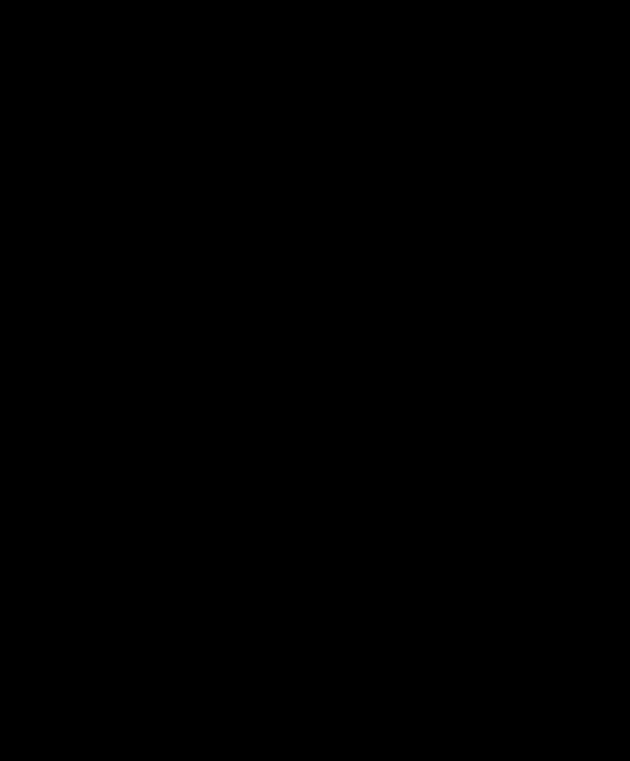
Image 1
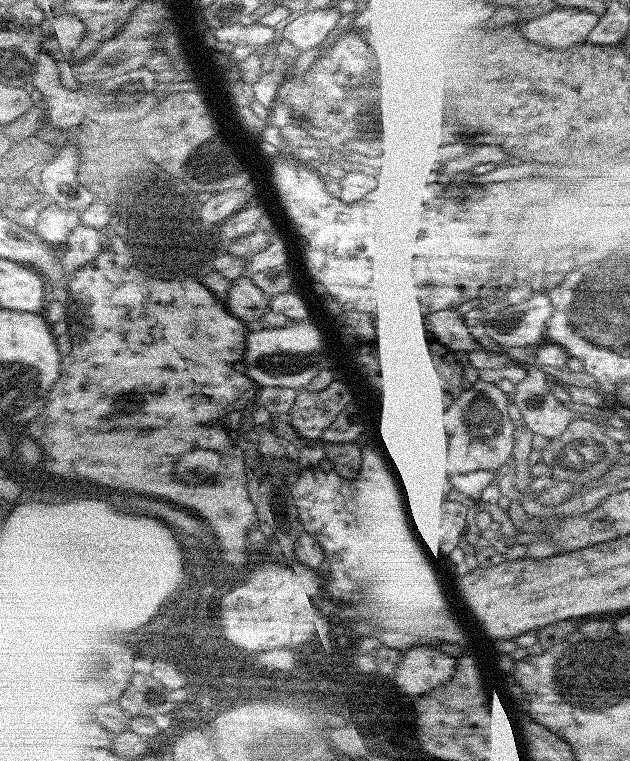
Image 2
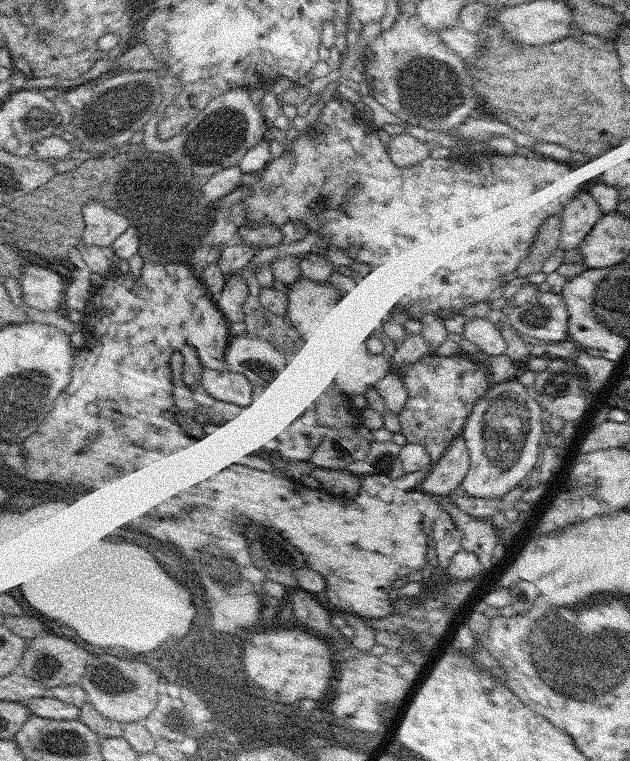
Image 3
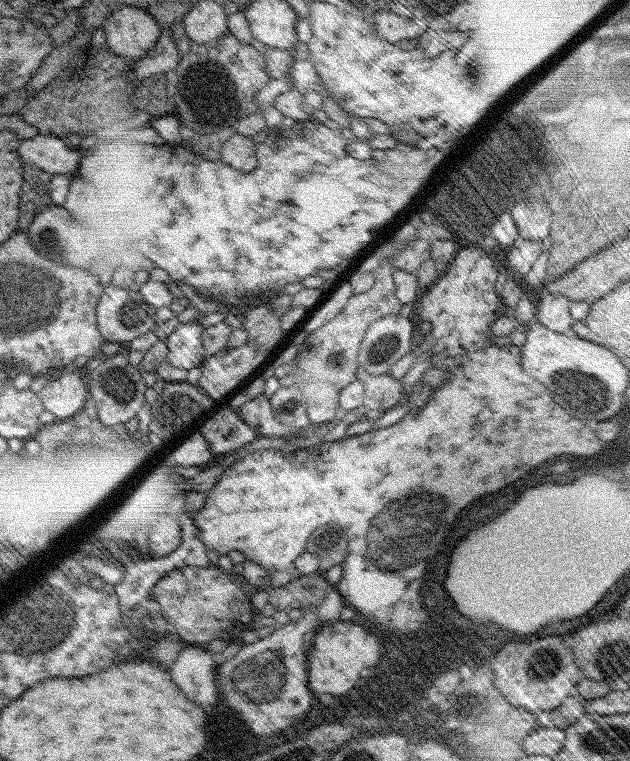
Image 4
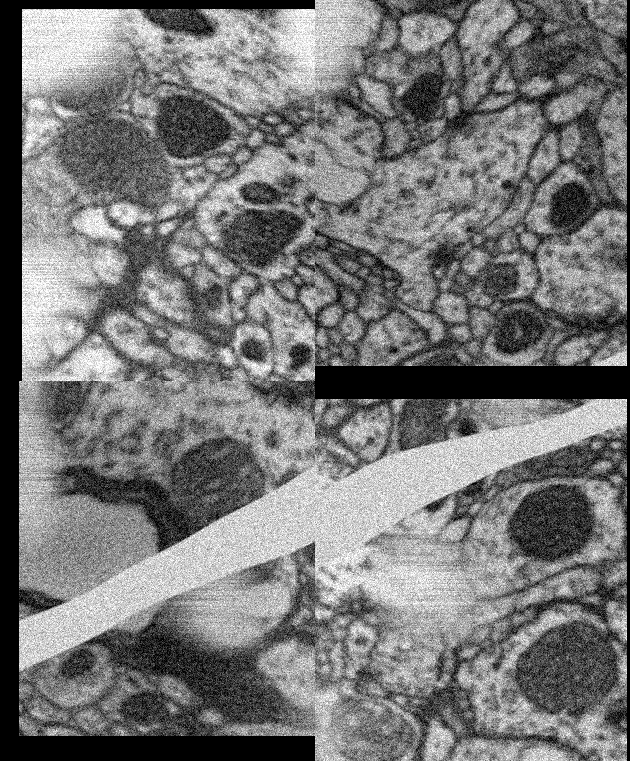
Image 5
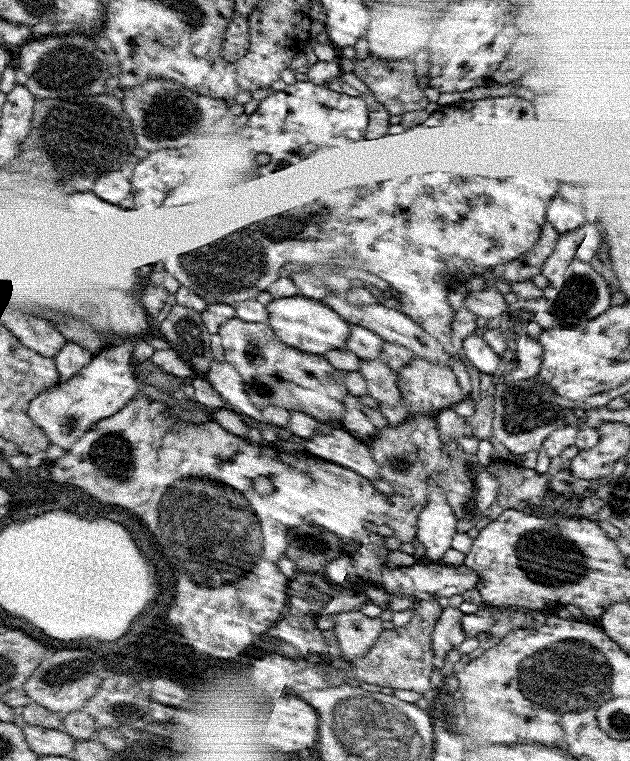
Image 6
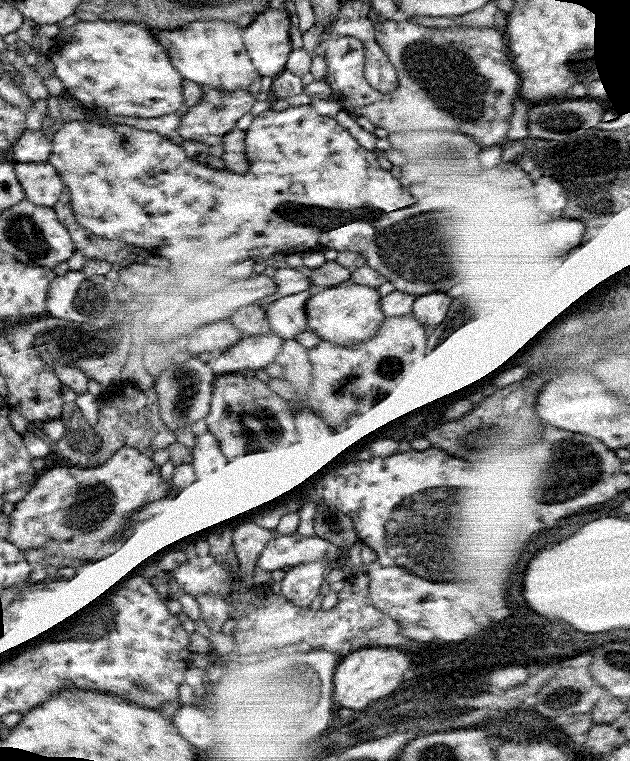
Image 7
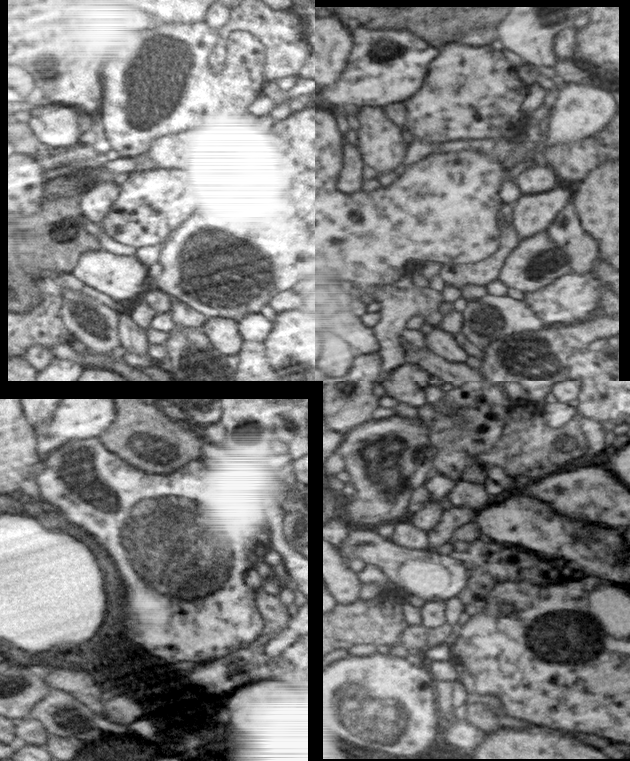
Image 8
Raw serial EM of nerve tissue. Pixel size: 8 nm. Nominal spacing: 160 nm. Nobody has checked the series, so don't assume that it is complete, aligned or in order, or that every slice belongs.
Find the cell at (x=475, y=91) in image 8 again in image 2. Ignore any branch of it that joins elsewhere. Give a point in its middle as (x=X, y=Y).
(x=559, y=29)

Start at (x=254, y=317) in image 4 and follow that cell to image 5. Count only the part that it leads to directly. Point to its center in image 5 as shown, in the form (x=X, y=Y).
(x=370, y=304)

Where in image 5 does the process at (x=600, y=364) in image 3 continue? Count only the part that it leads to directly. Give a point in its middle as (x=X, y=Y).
(x=576, y=349)

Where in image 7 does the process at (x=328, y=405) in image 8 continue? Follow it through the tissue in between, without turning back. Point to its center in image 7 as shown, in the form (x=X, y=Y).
(x=296, y=358)

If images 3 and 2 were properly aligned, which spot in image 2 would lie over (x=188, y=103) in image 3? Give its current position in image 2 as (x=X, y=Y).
(x=180, y=118)

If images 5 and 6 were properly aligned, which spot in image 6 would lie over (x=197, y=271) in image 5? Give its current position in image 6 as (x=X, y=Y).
(x=176, y=299)

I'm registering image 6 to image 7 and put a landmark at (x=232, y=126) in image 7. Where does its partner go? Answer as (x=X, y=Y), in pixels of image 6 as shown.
(x=374, y=104)

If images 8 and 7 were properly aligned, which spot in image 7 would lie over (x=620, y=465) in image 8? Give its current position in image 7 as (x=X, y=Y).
(x=41, y=470)

